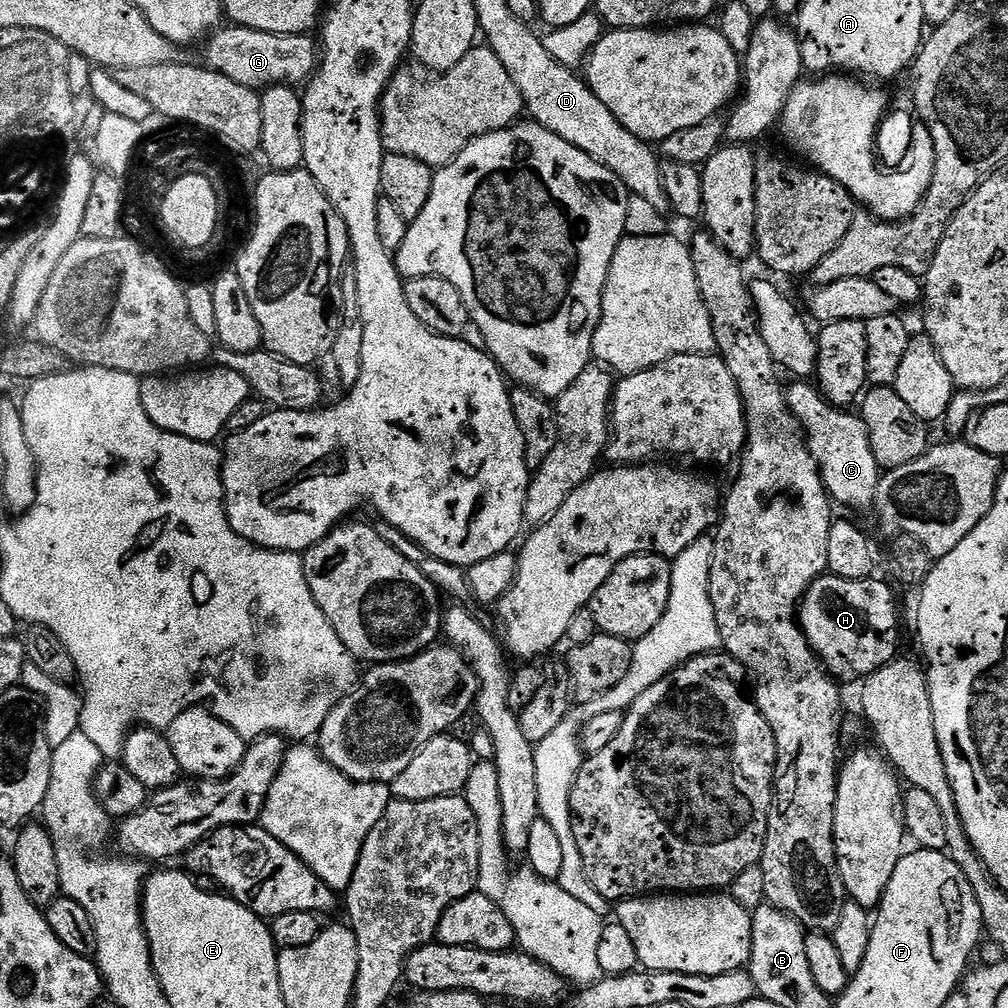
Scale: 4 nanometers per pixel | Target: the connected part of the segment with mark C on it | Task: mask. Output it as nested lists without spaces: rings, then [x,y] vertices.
[[[808,382],[792,383],[796,384],[789,383],[786,388],[788,405],[796,421],[800,423],[800,431],[804,433],[814,462],[820,467],[820,477],[829,497],[837,505],[871,509],[876,502],[876,491],[882,469],[874,458],[874,450],[870,446],[870,434],[866,430],[864,421],[859,415],[852,413],[851,416],[851,411],[837,408],[825,400],[819,387],[811,383],[808,385]]]

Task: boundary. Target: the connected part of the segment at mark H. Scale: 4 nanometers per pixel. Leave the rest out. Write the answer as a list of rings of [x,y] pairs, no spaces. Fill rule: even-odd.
[[[825,574],[808,587],[808,592],[800,601],[800,628],[808,639],[808,645],[816,651],[816,656],[837,681],[863,681],[879,668],[884,668],[897,659],[896,647],[900,644],[900,608],[896,605],[896,596],[892,593],[891,586],[876,579],[855,580]]]

